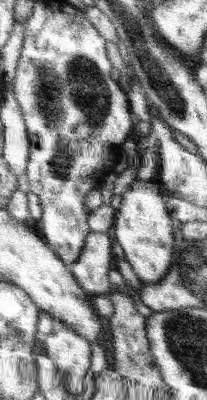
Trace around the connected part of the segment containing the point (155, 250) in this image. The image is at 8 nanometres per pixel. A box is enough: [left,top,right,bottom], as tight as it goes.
[114,180,176,285]

